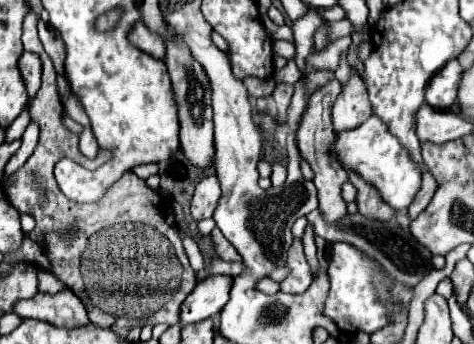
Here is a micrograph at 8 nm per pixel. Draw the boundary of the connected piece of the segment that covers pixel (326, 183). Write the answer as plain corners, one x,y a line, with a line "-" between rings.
334,79
334,83
328,83
328,87
324,87
324,91
316,91
316,95
312,95
312,99
308,99
308,109
302,117
298,133
296,133
300,153
314,169
314,185
318,189
320,211
324,211
324,215
328,215
328,219
340,219
340,215
346,215
346,203
340,195
340,185
348,177
346,177
344,169
340,167
336,155
332,153
332,141
334,141
332,105
334,105
336,97
340,95
340,91
342,91
342,87
340,87
338,79

